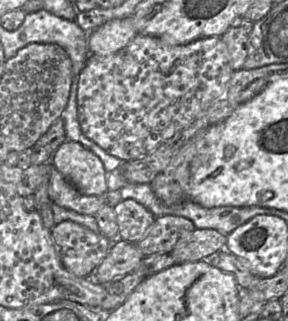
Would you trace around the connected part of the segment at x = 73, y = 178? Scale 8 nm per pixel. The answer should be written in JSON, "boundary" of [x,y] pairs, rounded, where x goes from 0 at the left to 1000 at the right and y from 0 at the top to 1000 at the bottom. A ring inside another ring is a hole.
{"boundary":[[[233,436],[184,477],[174,508],[281,601],[375,601],[375,548],[351,495],[285,449]]]}

